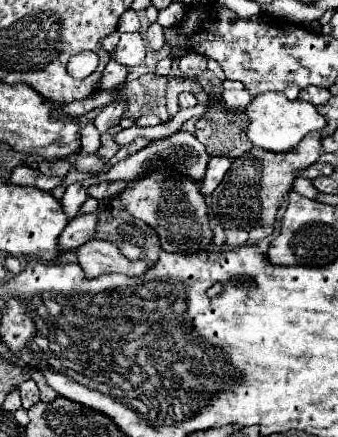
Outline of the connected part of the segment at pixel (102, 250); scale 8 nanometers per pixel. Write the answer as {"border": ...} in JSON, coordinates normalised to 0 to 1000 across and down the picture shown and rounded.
{"border":[[[275,549],[246,558],[228,572],[228,590],[257,636],[287,636],[328,622],[352,622],[370,632],[423,632],[441,618],[435,595],[388,600],[346,572],[340,558],[311,549]]]}

